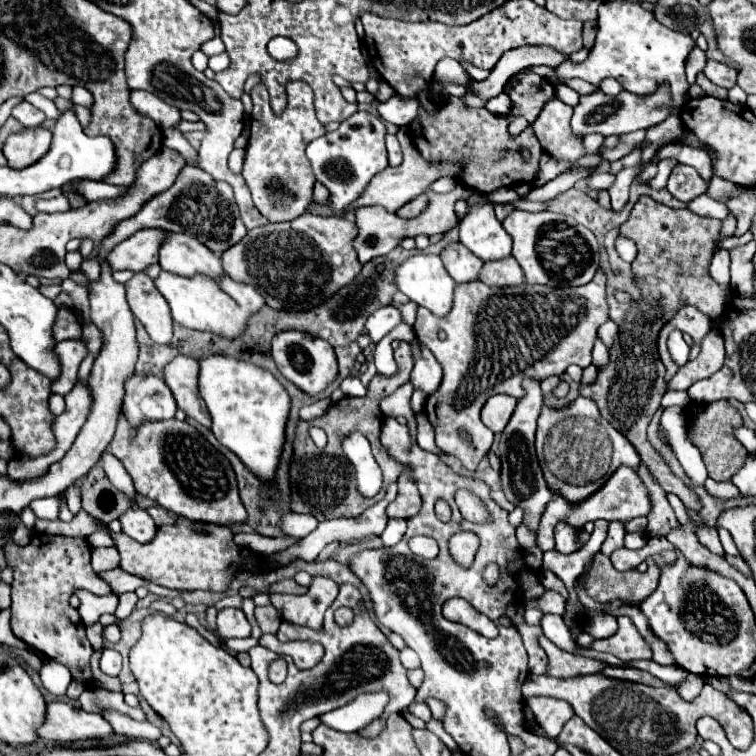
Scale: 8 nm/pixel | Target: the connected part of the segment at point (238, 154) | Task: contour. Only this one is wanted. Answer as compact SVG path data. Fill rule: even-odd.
M233 149L229 156L229 168L234 173L241 173L244 157L245 157L245 149Z

